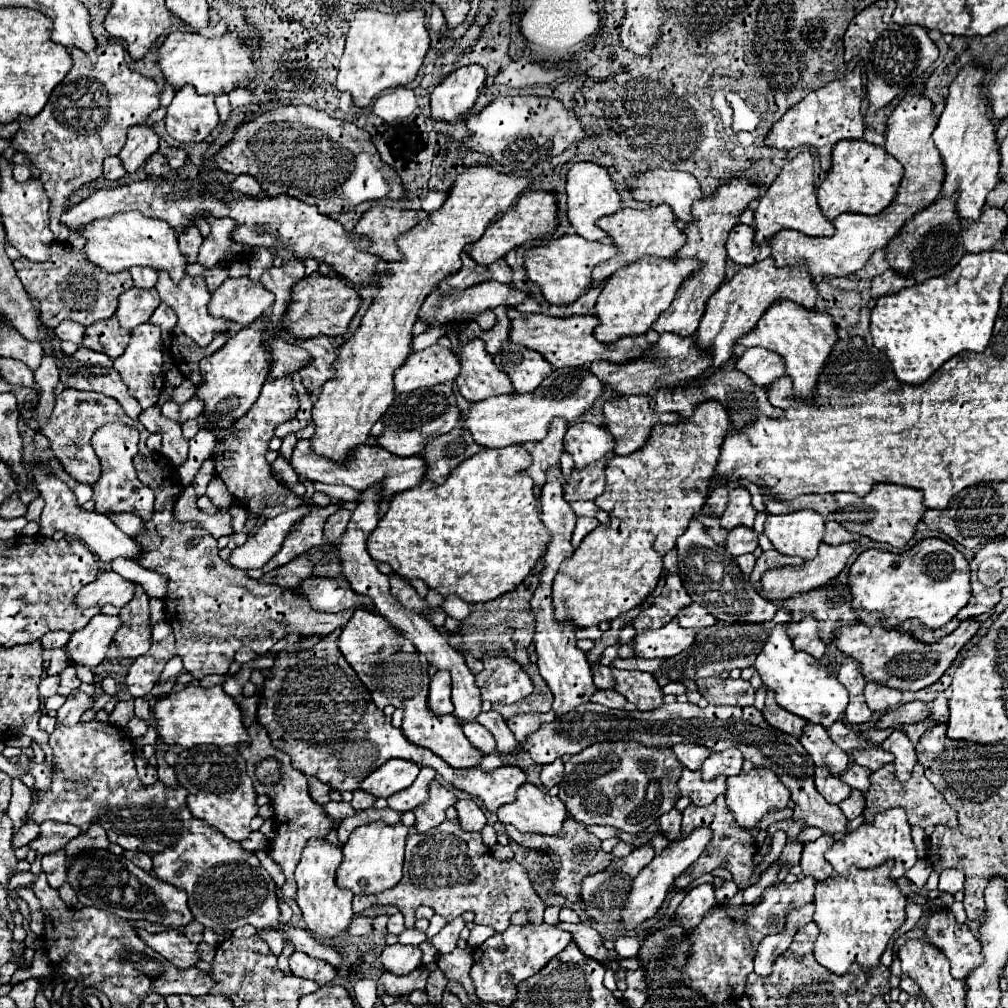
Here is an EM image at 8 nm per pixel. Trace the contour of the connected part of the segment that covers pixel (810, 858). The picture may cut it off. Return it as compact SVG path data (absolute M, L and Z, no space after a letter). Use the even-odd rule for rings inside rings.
M822 835L822 837L818 837L816 841L806 843L806 845L804 845L804 851L802 851L802 859L800 859L802 873L814 877L816 881L828 879L834 869L832 869L832 865L824 859L824 853L826 853L832 845L834 845L834 837L830 837L830 835Z

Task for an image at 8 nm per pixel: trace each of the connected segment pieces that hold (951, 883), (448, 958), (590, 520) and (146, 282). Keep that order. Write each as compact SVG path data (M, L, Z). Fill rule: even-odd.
M944 869L940 873L940 883L938 889L940 891L948 891L948 893L958 893L964 887L964 871L960 869Z
M454 949L448 955L440 955L438 961L436 961L436 965L440 967L440 971L448 979L458 981L466 989L470 1001L476 1003L478 997L474 993L474 985L472 985L472 979L470 979L470 967L472 967L472 963L474 963L474 959L472 959L470 951L466 951L466 949Z
M578 517L578 523L576 523L576 529L574 529L574 533L572 533L572 545L574 545L574 549L580 545L580 541L590 533L590 531L594 531L598 527L598 519L594 519L594 517Z
M132 267L130 269L132 273L132 279L134 279L134 285L136 287L154 287L156 285L156 279L158 279L158 273L152 269L152 267Z

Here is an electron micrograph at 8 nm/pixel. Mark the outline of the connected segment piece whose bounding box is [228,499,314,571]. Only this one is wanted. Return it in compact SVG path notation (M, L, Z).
M304 499L304 503L298 509L290 509L286 513L280 513L278 517L266 519L258 527L258 531L248 537L244 545L232 551L228 565L236 569L246 569L246 571L264 567L280 551L284 539L292 531L292 525L298 523L302 517L306 517L312 505L314 505L312 499Z

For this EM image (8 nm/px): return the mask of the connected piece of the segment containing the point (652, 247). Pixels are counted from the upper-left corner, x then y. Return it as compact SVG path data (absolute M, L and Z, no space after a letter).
M652 205L648 209L620 209L610 217L600 217L596 225L608 233L612 243L618 247L618 253L598 263L592 271L592 287L602 283L604 279L612 277L620 267L630 265L642 255L654 255L654 257L676 257L678 249L684 245L684 233L676 227L676 217L668 205Z

